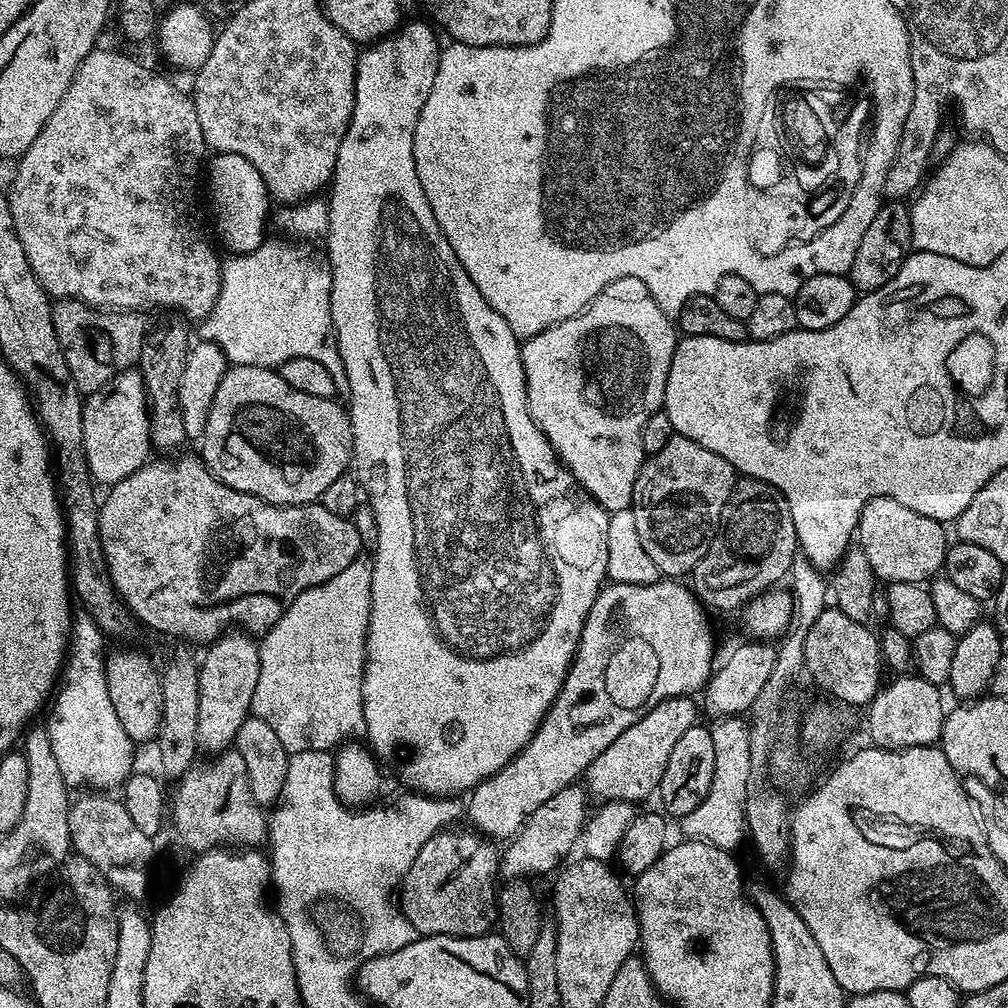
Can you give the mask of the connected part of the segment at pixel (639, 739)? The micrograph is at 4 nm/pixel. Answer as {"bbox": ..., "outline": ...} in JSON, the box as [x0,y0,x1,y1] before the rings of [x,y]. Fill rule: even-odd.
{"bbox":[586,695,697,802],"outline":[[[691,695],[675,696],[663,700],[654,710],[647,712],[637,724],[622,730],[618,738],[594,762],[590,762],[586,771],[586,788],[597,801],[630,800],[641,802],[655,793],[660,786],[662,770],[666,770],[666,758],[674,750],[674,742],[686,734],[686,730],[697,727],[696,704]]]}

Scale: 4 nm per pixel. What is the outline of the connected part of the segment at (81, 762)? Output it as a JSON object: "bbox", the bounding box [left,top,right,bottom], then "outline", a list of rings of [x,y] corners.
{"bbox":[46,618,134,790],"outline":[[[76,618],[72,621],[62,679],[54,692],[56,705],[53,706],[52,712],[56,716],[46,721],[50,734],[50,750],[54,750],[54,759],[58,762],[58,770],[65,784],[69,786],[89,784],[87,787],[92,790],[114,790],[110,788],[119,789],[134,771],[134,765],[132,765],[134,742],[128,737],[126,730],[122,730],[122,722],[118,722],[118,713],[110,702],[110,686],[106,686],[106,666],[104,665],[106,637],[94,621],[90,618],[83,619]]]}

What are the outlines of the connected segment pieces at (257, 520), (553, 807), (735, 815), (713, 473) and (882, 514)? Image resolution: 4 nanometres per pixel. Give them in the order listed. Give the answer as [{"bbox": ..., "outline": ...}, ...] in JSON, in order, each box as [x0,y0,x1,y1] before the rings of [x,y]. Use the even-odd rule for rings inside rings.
[{"bbox":[100,455,361,642],"outline":[[[199,455],[180,456],[177,460],[172,458],[160,458],[164,460],[149,459],[130,478],[122,478],[122,482],[111,485],[107,489],[108,497],[103,497],[100,509],[100,545],[104,551],[104,561],[108,567],[108,577],[112,585],[116,587],[116,593],[121,600],[128,605],[129,612],[137,621],[140,620],[148,628],[156,632],[165,632],[168,636],[181,636],[184,640],[204,640],[211,642],[224,635],[233,626],[239,626],[252,634],[263,634],[274,627],[278,618],[306,590],[334,578],[334,574],[342,574],[346,566],[350,566],[356,560],[361,559],[360,532],[352,525],[353,521],[347,516],[330,514],[323,504],[313,502],[311,504],[271,504],[257,496],[246,494],[242,490],[234,490],[226,486]]]},{"bbox":[499,786,590,878],"outline":[[[569,786],[558,790],[554,798],[542,802],[534,814],[530,814],[524,822],[524,827],[507,841],[500,857],[499,871],[505,872],[505,877],[531,878],[535,872],[548,872],[561,863],[560,859],[573,847],[577,847],[580,834],[584,830],[586,817],[589,815],[588,800],[590,796],[583,787]]]},{"bbox":[681,716,754,851],"outline":[[[742,716],[721,717],[712,729],[714,743],[714,777],[706,798],[698,808],[681,817],[682,833],[687,839],[704,841],[724,851],[735,851],[746,838],[748,784],[753,779],[754,736],[749,721]]]},{"bbox":[631,435,737,578],"outline":[[[672,435],[658,454],[645,459],[634,486],[631,510],[638,525],[638,535],[642,537],[642,546],[646,546],[646,554],[654,558],[654,566],[658,566],[661,574],[668,578],[683,577],[683,572],[691,573],[708,553],[712,539],[718,535],[718,525],[737,479],[736,469],[726,462],[726,458],[714,454],[714,450],[706,450],[706,446],[698,446],[698,442],[685,436]]]},{"bbox":[858,496,950,584],"outline":[[[876,496],[860,515],[858,529],[858,546],[870,558],[870,566],[874,570],[877,581],[897,584],[898,582],[914,582],[924,584],[931,581],[944,567],[944,559],[950,547],[950,539],[944,533],[945,525],[934,518],[926,518],[926,514],[918,514],[918,510],[910,510],[910,506],[902,506],[889,496]]]}]

